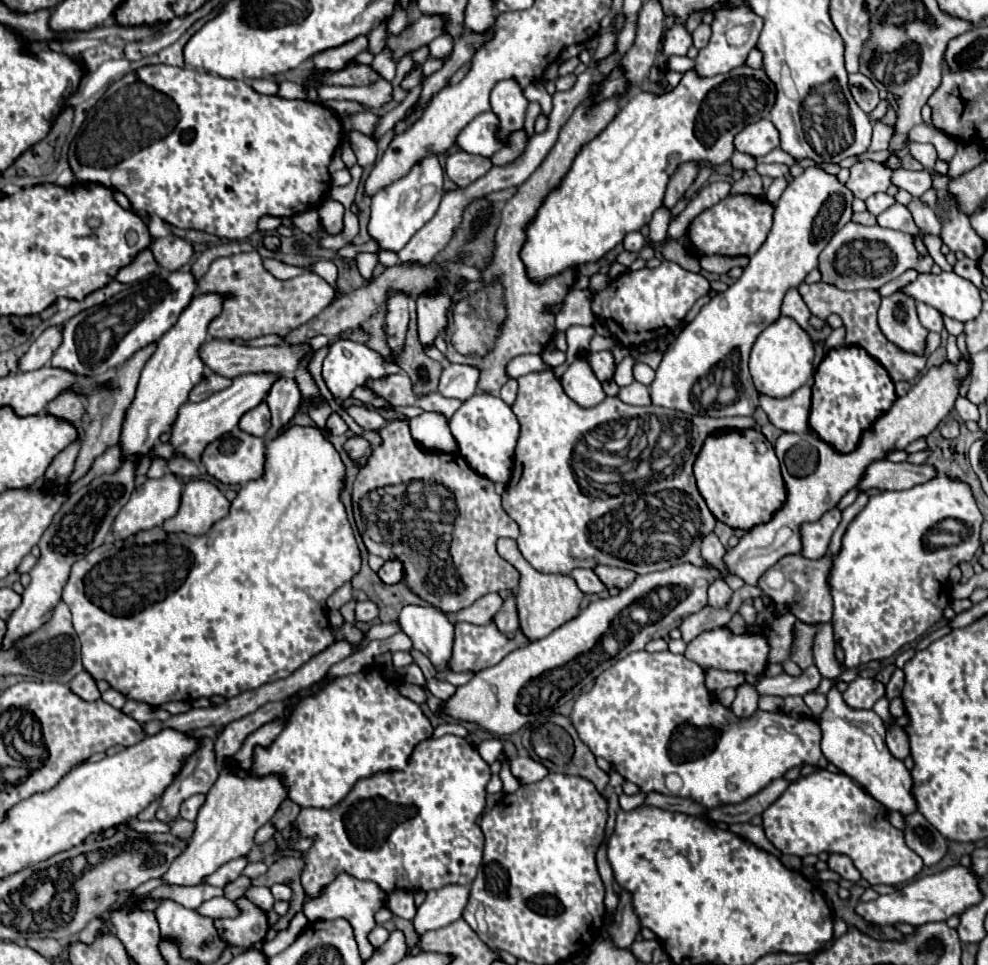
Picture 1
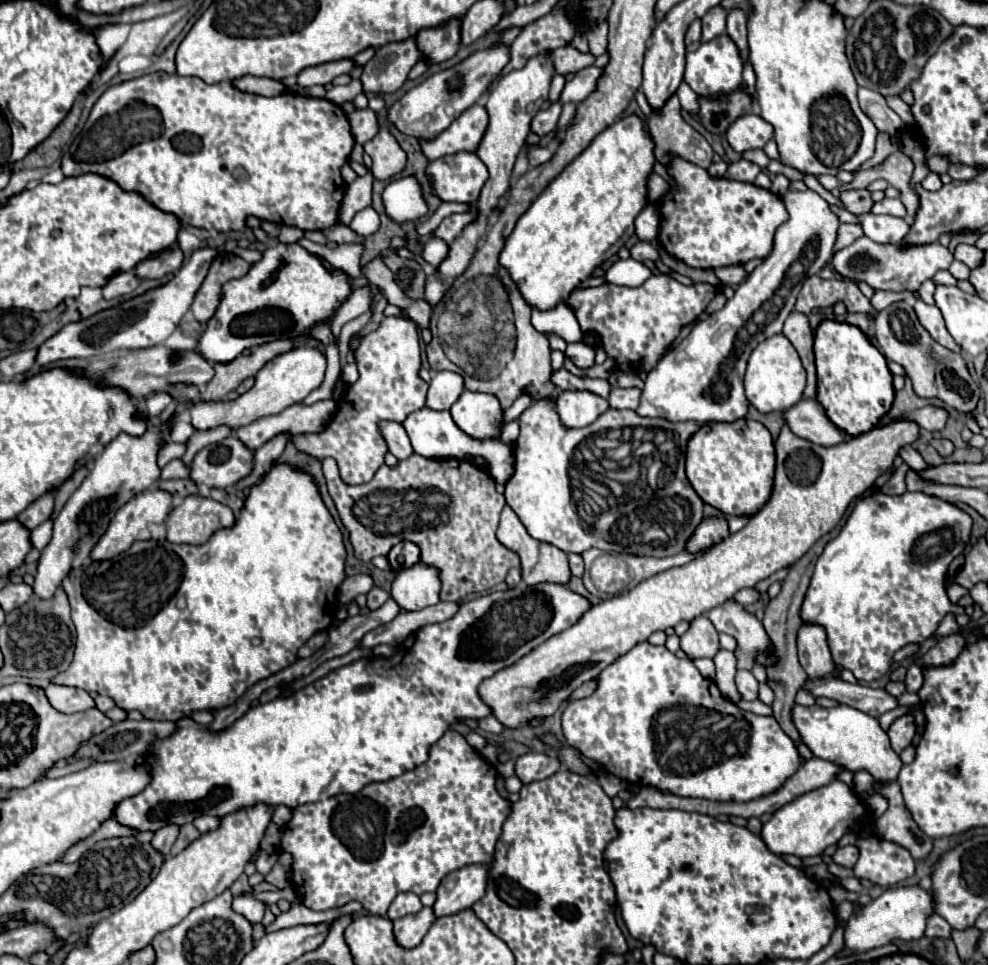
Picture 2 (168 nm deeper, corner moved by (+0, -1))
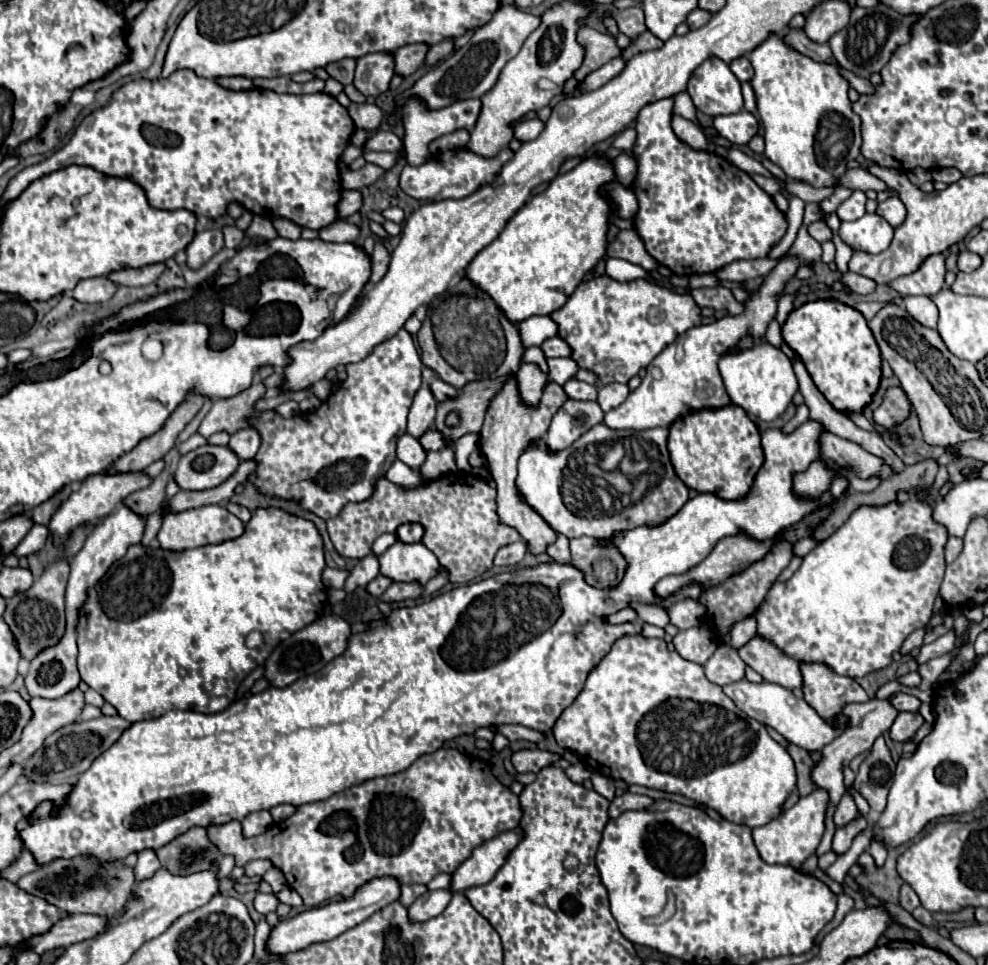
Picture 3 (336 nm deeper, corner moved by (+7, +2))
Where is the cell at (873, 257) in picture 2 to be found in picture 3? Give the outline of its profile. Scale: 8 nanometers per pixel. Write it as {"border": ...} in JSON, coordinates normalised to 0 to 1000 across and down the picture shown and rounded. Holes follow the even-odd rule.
{"border":[[[964,254],[957,262],[951,264],[943,264],[943,268],[937,268],[931,277],[931,281],[927,281],[927,285],[915,285],[911,289],[907,289],[907,293],[901,293],[901,297],[905,297],[913,308],[917,306],[937,306],[937,308],[945,308],[953,297],[955,297],[955,268],[960,262],[970,260],[972,254]]]}

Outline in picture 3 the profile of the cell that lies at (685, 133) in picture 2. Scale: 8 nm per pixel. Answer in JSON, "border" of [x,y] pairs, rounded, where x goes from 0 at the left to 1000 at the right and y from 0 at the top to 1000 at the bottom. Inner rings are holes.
{"border":[[[682,119],[680,121],[680,134],[682,134],[686,144],[700,150],[702,154],[715,154],[717,144],[715,144],[713,136],[702,125],[696,125],[696,123],[688,121],[688,119]]]}

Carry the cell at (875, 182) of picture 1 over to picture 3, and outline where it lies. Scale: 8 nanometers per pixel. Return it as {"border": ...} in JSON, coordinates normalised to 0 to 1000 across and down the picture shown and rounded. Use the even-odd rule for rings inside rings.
{"border":[[[862,198],[860,206],[856,206],[850,215],[848,215],[848,225],[850,229],[864,229],[864,227],[870,227],[877,219],[874,219],[874,212],[877,212],[877,202],[874,198]]]}

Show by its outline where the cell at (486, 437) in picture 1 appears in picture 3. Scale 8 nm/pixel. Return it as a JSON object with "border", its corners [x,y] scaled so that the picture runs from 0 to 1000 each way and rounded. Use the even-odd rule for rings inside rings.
{"border":[[[437,393],[437,395],[435,395],[435,405],[437,405],[437,409],[439,409],[441,416],[449,416],[451,411],[462,409],[462,403],[460,403],[457,399],[449,397],[447,393]]]}

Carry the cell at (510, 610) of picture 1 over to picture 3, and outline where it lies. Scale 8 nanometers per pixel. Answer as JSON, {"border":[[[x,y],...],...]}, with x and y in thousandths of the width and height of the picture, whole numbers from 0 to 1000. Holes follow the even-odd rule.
{"border":[[[526,559],[522,563],[516,563],[516,565],[510,565],[500,575],[500,585],[504,585],[504,588],[520,588],[520,585],[524,585],[528,581],[532,571],[534,571],[534,563],[530,559]]]}

